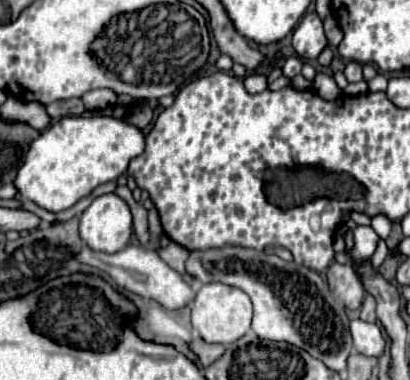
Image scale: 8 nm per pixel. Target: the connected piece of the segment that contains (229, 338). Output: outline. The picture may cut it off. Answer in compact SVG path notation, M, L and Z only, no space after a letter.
M208 283L198 289L196 301L192 305L192 325L206 343L230 345L250 331L252 303L244 291L236 287L226 287L224 283Z

